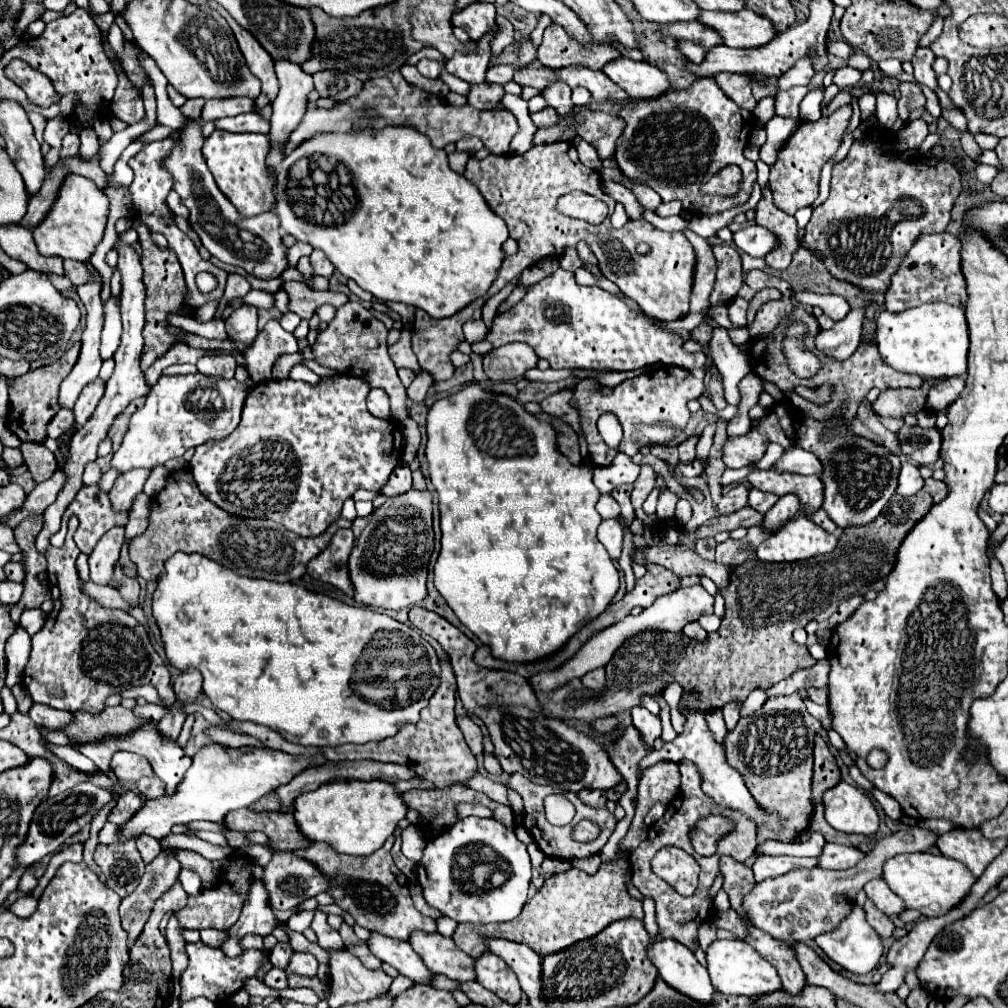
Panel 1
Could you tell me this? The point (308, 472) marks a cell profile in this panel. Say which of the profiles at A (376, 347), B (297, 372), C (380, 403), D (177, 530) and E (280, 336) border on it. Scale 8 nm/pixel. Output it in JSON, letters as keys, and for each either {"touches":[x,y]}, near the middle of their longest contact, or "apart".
{"A":{"touches":[357,377]},"B":{"touches":[305,382]},"C":{"touches":[370,412]},"D":{"touches":[250,517]},"E":{"touches":[262,381]}}

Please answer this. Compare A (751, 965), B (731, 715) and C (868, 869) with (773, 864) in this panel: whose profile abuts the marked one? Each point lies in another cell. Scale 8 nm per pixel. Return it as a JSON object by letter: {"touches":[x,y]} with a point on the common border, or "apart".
{"A":"apart","B":"apart","C":{"touches":[786,873]}}

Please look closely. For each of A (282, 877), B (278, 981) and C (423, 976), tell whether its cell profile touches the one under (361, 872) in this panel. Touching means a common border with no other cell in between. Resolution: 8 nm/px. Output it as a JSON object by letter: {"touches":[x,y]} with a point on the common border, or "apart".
{"A":{"touches":[315,865]},"B":"apart","C":{"touches":[389,936]}}

